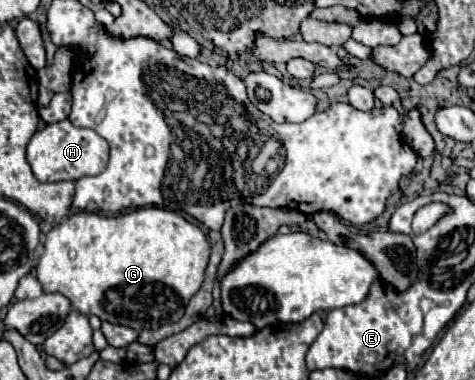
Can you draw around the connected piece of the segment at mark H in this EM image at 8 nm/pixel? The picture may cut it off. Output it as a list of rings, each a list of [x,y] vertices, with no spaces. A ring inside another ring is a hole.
[[[69,120],[55,122],[35,132],[27,146],[27,162],[39,182],[79,180],[81,176],[97,176],[109,160],[109,142],[89,128],[77,128]]]

